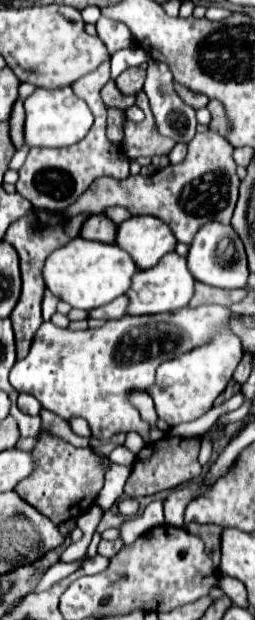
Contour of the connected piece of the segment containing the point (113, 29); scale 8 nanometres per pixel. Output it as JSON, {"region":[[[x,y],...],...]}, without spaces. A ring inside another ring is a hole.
{"region":[[[100,17],[100,21],[96,23],[96,33],[104,41],[104,45],[108,47],[110,55],[120,49],[132,47],[132,33],[124,23]]]}

